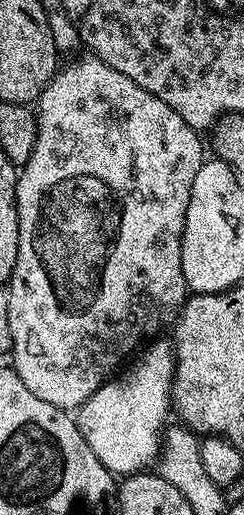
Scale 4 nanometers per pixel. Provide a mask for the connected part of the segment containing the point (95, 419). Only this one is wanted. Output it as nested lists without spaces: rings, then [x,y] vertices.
[[[150,340],[136,354],[137,362],[126,373],[118,372],[76,410],[75,420],[83,439],[87,439],[87,447],[95,451],[99,463],[114,475],[148,470],[162,451],[169,413],[171,417],[175,354],[172,344],[161,340]]]

